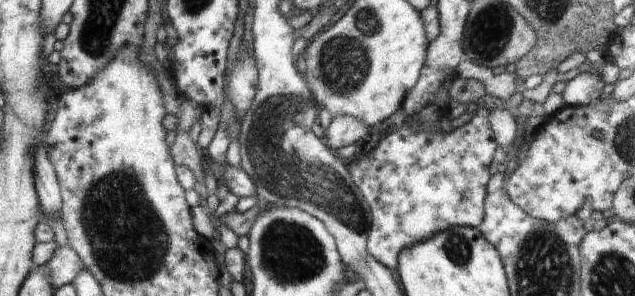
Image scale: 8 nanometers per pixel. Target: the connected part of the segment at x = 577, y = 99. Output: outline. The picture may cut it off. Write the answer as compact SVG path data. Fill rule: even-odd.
M597 71L581 73L568 81L562 93L564 104L579 107L598 102L603 92L603 80L597 73Z

